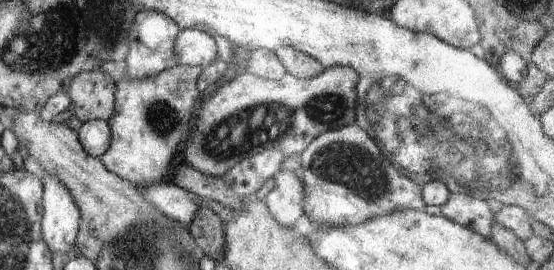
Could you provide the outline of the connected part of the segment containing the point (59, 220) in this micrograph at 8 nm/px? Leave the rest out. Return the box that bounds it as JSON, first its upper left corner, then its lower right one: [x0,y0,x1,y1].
[42,172,81,254]

